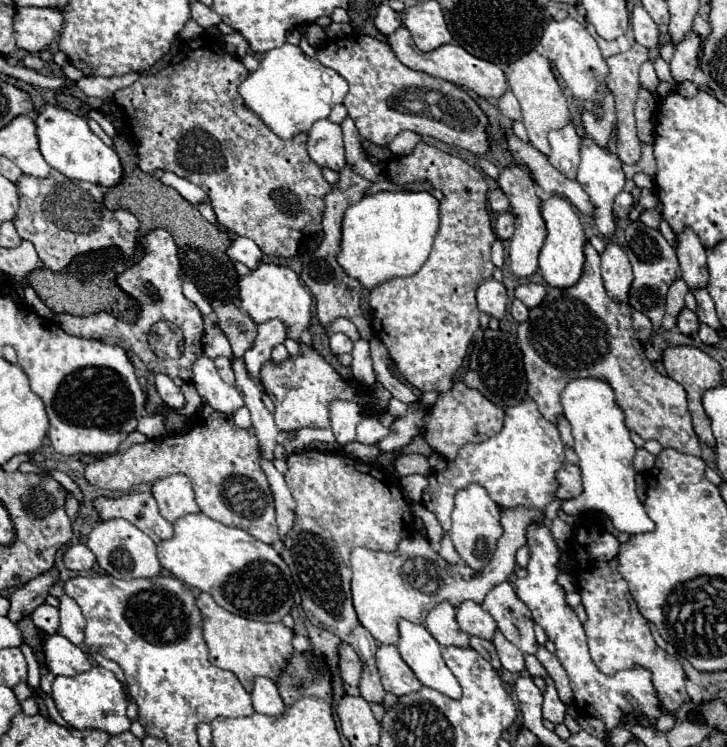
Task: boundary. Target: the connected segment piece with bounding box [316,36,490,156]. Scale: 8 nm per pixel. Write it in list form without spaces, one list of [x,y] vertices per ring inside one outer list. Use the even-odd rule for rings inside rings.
[[[352,36],[342,40],[342,44],[338,38],[320,48],[316,58],[348,82],[350,90],[344,98],[344,106],[356,122],[360,136],[372,144],[388,146],[396,134],[412,130],[422,136],[432,136],[444,144],[460,146],[478,156],[488,152],[488,116],[470,98],[470,94],[446,80],[406,68],[396,60],[388,44],[372,36]]]

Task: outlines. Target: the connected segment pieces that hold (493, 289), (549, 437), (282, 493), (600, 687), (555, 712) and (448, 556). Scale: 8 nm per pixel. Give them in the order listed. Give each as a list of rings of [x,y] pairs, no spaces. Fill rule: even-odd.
[[[490,278],[490,280],[486,280],[478,286],[476,300],[478,300],[478,310],[480,312],[488,314],[490,318],[500,320],[506,312],[508,294],[506,294],[506,288],[502,286],[502,282]]]
[[[530,398],[522,400],[518,406],[506,408],[504,412],[504,428],[496,436],[482,444],[466,444],[458,452],[456,460],[448,462],[444,472],[432,472],[428,476],[430,484],[422,496],[422,504],[436,514],[446,532],[450,530],[454,494],[472,482],[484,486],[500,508],[518,504],[528,508],[544,508],[554,500],[554,492],[558,488],[556,470],[564,464],[564,442],[560,440],[558,428],[540,414],[536,402]]]
[[[258,454],[258,456],[260,456],[260,468],[266,474],[270,488],[272,488],[272,496],[274,496],[274,504],[276,504],[276,520],[278,520],[280,536],[284,538],[294,522],[294,498],[284,482],[284,476],[272,466],[270,460],[266,460],[262,454]]]
[[[536,522],[530,524],[526,532],[526,546],[530,548],[530,562],[526,566],[528,576],[516,580],[516,594],[530,608],[534,622],[538,622],[546,630],[546,636],[556,644],[556,656],[570,676],[570,686],[574,690],[574,704],[578,712],[584,716],[600,718],[608,730],[620,726],[624,714],[630,714],[628,722],[634,722],[634,714],[642,714],[654,722],[662,714],[662,708],[660,700],[656,698],[656,690],[652,686],[648,670],[636,666],[632,670],[622,670],[616,672],[614,676],[606,676],[590,660],[582,624],[574,614],[574,610],[566,606],[564,590],[556,584],[560,554],[550,530],[544,524]]]
[[[546,676],[544,680],[546,680],[546,690],[544,690],[542,716],[546,720],[550,720],[552,724],[560,724],[560,722],[564,722],[564,716],[566,716],[568,706],[558,698],[558,692],[554,688],[554,680],[550,676]]]
[[[444,534],[444,538],[442,538],[438,554],[440,554],[444,560],[448,560],[450,564],[458,564],[458,562],[462,562],[462,558],[458,556],[458,552],[456,552],[456,548],[454,548],[454,544],[452,544],[452,540],[450,540],[448,534]]]

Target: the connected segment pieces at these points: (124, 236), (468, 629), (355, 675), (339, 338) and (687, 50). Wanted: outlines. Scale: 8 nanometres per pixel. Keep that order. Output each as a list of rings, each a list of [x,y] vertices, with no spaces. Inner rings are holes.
[[[52,170],[50,176],[42,180],[22,174],[16,186],[20,194],[20,208],[12,222],[20,238],[34,244],[44,268],[60,272],[72,262],[72,258],[104,248],[118,248],[126,256],[134,252],[138,230],[136,216],[128,210],[108,210],[102,204],[104,192],[98,184],[70,180]]]
[[[472,600],[456,608],[456,620],[458,620],[460,630],[470,636],[480,636],[486,640],[492,640],[494,636],[494,630],[496,630],[494,618],[488,616],[488,612],[484,612],[482,606]]]
[[[340,644],[338,656],[340,656],[338,670],[340,670],[342,680],[350,686],[358,686],[358,680],[360,680],[360,674],[362,674],[362,662],[360,662],[358,654],[348,644]]]
[[[334,334],[334,336],[330,336],[330,350],[332,350],[334,356],[350,352],[352,350],[352,340],[344,334]]]
[[[690,32],[686,40],[682,40],[676,46],[674,58],[670,62],[670,70],[672,70],[672,78],[678,84],[692,81],[697,86],[706,85],[707,78],[698,66],[698,50],[700,50],[700,38],[696,32]]]

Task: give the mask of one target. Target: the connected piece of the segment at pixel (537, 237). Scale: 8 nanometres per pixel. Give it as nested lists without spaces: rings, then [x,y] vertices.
[[[508,166],[500,172],[496,182],[498,188],[508,196],[512,214],[516,216],[516,232],[510,240],[510,270],[520,278],[532,276],[538,270],[538,252],[546,238],[546,226],[540,216],[540,198],[536,196],[534,180],[530,178],[528,170],[524,170],[522,166]]]

